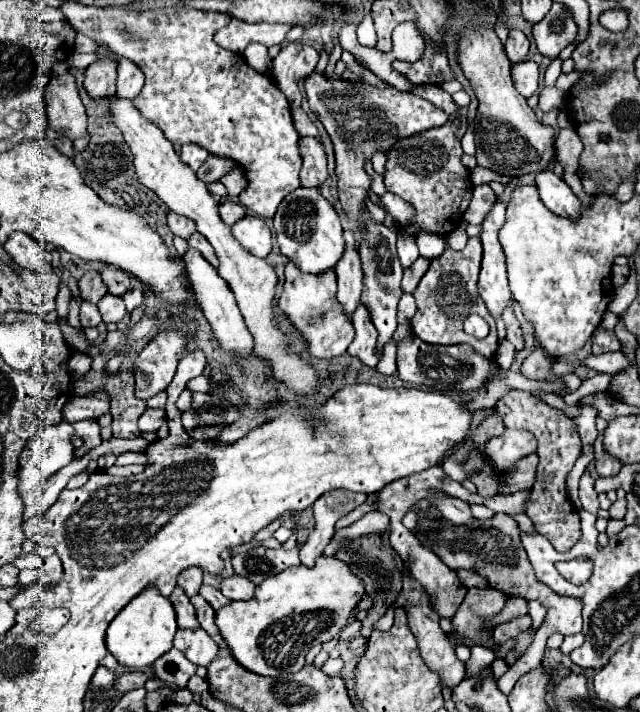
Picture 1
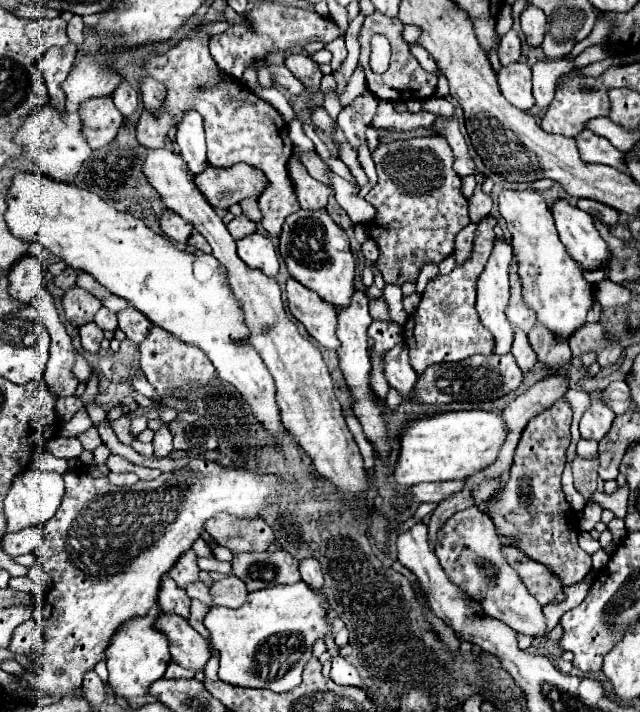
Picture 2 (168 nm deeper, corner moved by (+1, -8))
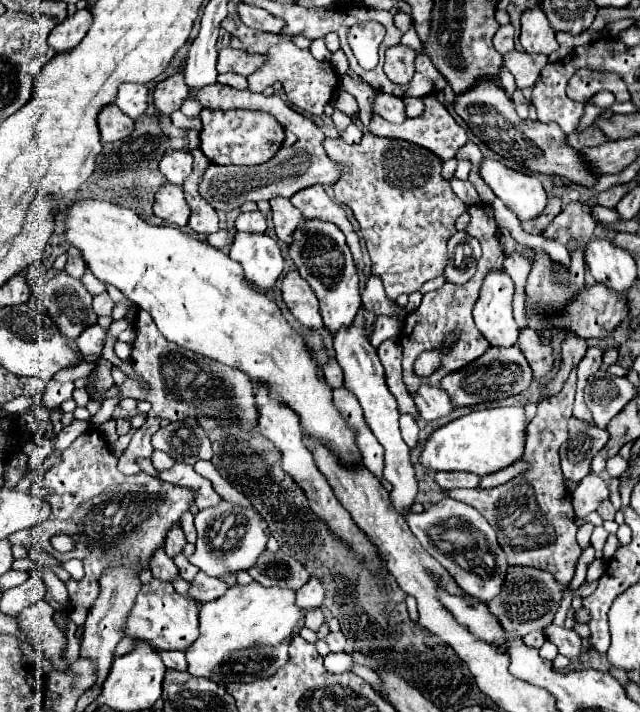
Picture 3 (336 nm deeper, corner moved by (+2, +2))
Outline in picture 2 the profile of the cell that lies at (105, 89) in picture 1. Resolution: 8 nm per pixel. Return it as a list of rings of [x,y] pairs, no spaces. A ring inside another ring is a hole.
[[[110,96],[94,98],[80,104],[82,136],[88,140],[90,148],[100,148],[116,138],[116,132],[124,120],[120,110],[114,106]]]

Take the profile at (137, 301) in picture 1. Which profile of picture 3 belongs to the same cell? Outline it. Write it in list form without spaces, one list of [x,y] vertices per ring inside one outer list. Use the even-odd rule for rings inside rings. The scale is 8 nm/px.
[[[89,268],[85,270],[85,274],[83,274],[81,282],[83,282],[83,286],[87,288],[87,292],[89,292],[89,294],[93,294],[93,296],[97,296],[97,294],[103,294],[103,292],[105,292],[105,284],[103,284],[103,282],[99,282],[99,280],[91,274],[91,270],[89,270]]]

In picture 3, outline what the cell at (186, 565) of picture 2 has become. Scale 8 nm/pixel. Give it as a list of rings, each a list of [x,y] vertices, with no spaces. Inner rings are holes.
[[[179,524],[171,526],[171,534],[167,534],[167,542],[163,544],[167,556],[169,556],[169,558],[175,558],[177,554],[181,554],[181,550],[183,550],[185,544],[187,544],[187,542],[185,542],[185,536],[183,536],[181,526],[179,526]]]

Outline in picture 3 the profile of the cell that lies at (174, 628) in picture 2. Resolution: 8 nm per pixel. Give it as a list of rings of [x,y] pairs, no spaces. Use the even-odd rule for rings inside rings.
[[[153,578],[149,584],[141,586],[135,598],[125,624],[125,636],[137,642],[147,642],[157,650],[187,650],[199,636],[197,612],[199,608],[191,598],[177,594],[169,582],[159,582],[157,578]]]

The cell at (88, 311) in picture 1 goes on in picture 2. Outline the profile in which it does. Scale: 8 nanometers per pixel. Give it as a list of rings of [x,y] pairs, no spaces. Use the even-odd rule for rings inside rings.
[[[88,322],[88,324],[80,326],[80,338],[82,338],[82,346],[88,352],[98,352],[104,336],[102,336],[102,330],[94,322]]]

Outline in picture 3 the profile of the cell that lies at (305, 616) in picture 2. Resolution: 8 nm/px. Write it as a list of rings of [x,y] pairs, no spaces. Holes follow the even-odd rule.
[[[259,582],[231,586],[221,598],[205,602],[199,610],[199,638],[187,650],[187,672],[205,676],[219,684],[253,682],[273,676],[287,664],[289,636],[299,622],[301,608],[295,606],[295,592],[265,588]]]

